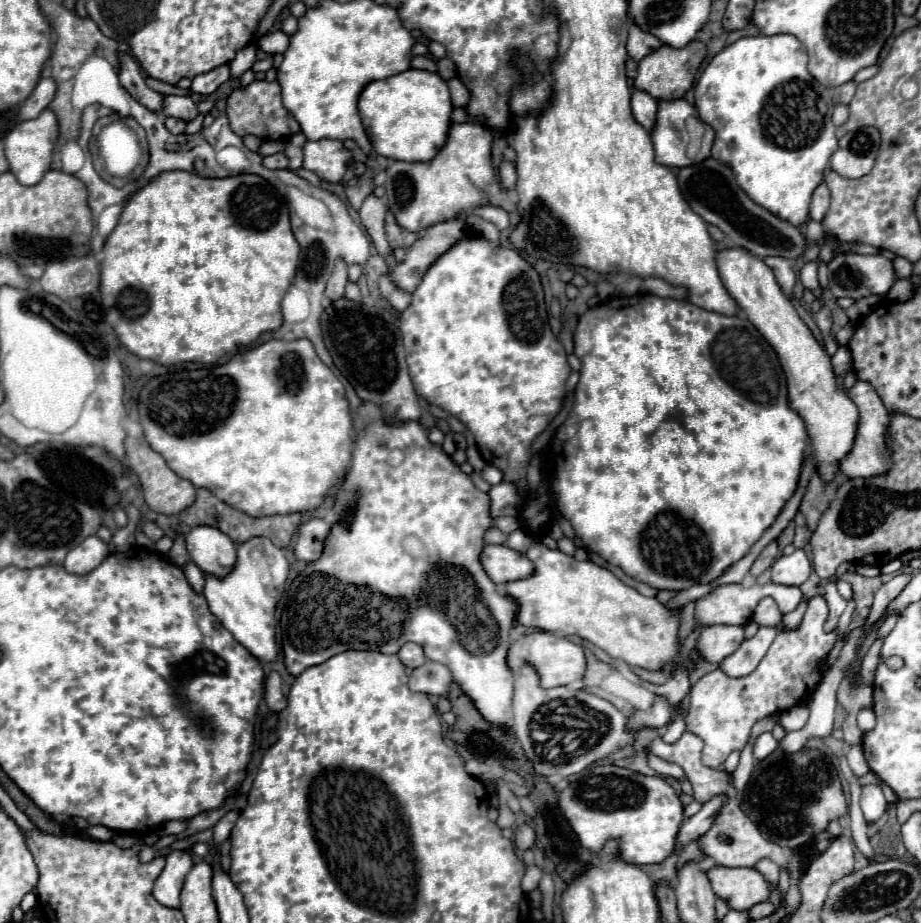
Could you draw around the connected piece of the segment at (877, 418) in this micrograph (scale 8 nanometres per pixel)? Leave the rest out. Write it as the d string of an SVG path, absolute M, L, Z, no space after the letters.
M857 381L849 391L849 397L853 399L853 403L859 407L859 427L857 427L857 435L855 435L855 443L851 453L847 455L847 459L841 463L841 471L855 479L855 477L877 477L877 475L885 475L891 469L891 457L889 457L889 439L887 439L887 427L891 423L889 411L885 409L881 397L877 395L877 391L867 385L865 381Z

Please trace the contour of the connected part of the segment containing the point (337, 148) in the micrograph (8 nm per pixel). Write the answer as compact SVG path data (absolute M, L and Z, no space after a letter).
M337 139L307 141L303 155L303 167L329 183L341 183L351 163L351 151L345 149L345 145Z

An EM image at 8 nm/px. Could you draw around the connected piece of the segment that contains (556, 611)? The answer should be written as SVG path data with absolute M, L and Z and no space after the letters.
M533 543L527 553L529 561L533 563L535 571L527 579L509 581L503 585L505 593L517 601L517 623L525 627L535 627L541 631L551 631L563 637L577 635L591 645L603 649L607 655L623 659L633 667L643 667L649 671L657 671L663 663L671 661L677 649L677 629L681 613L673 613L667 605L655 601L655 597L645 597L637 593L633 587L625 585L619 577L615 577L609 569L595 565L593 561L577 561L561 551L553 551L543 543Z

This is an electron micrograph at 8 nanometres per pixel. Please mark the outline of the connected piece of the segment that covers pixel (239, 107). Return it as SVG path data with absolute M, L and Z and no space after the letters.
M253 81L247 87L235 89L227 99L227 119L233 131L241 137L257 135L259 139L287 139L301 131L297 121L281 103L281 87L277 81Z

